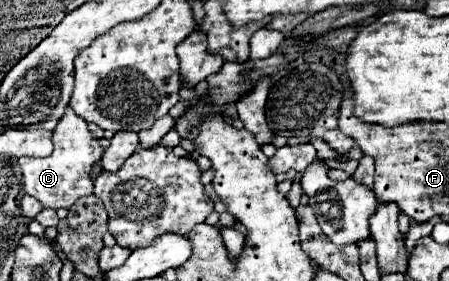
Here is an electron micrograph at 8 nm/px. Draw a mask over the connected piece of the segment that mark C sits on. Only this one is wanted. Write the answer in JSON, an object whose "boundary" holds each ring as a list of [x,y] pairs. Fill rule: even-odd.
{"boundary":[[[65,106],[65,114],[57,122],[57,128],[53,130],[53,146],[55,150],[47,158],[21,158],[17,160],[21,168],[21,188],[25,194],[37,198],[45,208],[71,208],[73,202],[77,202],[81,196],[87,196],[93,192],[93,180],[89,178],[91,164],[101,160],[103,148],[97,144],[97,140],[89,134],[87,122],[77,116],[71,106]]]}

